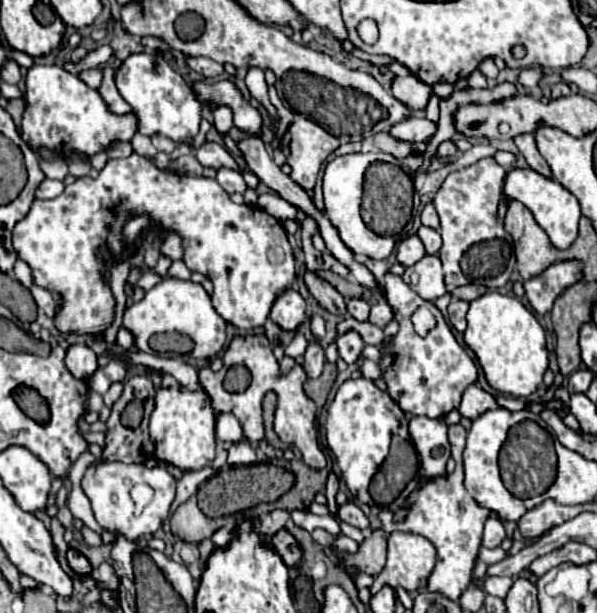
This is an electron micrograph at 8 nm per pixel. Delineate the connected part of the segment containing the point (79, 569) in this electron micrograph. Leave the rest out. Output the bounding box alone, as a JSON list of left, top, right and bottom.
[67,548,91,576]

